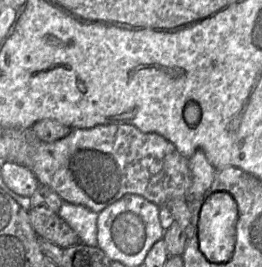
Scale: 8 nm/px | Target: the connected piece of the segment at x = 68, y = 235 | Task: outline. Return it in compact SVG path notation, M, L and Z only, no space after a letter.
M30 208L30 223L40 238L63 249L79 242L75 231L58 214L46 208Z

